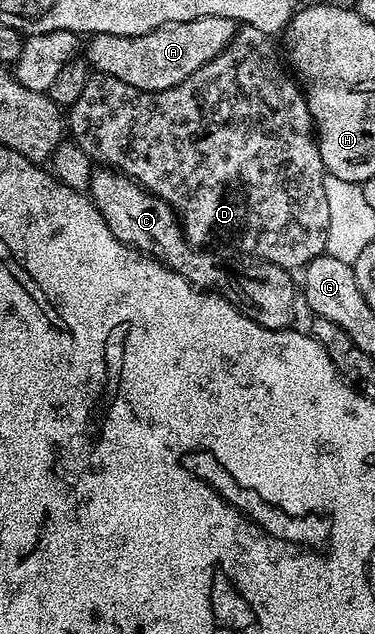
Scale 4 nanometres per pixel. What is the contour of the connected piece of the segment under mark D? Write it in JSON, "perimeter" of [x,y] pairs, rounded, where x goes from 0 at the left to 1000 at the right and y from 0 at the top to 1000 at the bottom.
{"perimeter":[[[664,38],[632,43],[629,58],[616,63],[603,73],[603,79],[592,79],[592,85],[581,85],[560,98],[549,98],[549,104],[539,104],[528,110],[517,110],[517,117],[507,117],[507,123],[496,123],[496,129],[485,129],[475,136],[464,136],[453,142],[432,142],[429,145],[381,145],[365,139],[349,139],[336,136],[336,129],[315,129],[315,123],[293,123],[283,117],[256,114],[253,117],[237,118],[235,128],[229,129],[227,139],[219,140],[219,150],[208,155],[208,161],[197,161],[189,170],[179,172],[176,177],[176,202],[187,210],[189,226],[208,229],[219,237],[229,237],[229,243],[245,254],[259,260],[304,265],[309,270],[323,271],[331,278],[341,278],[355,284],[360,290],[373,290],[395,303],[405,303],[421,312],[432,312],[432,319],[443,319],[453,323],[461,331],[469,333],[469,341],[480,345],[480,356],[491,361],[491,374],[501,379],[501,383],[536,393],[552,393],[555,385],[611,385],[619,391],[632,391],[640,397],[653,397],[661,404],[683,404],[685,412],[707,416],[739,416],[744,423],[765,423],[771,426],[800,426],[808,424],[813,416],[824,416],[837,407],[867,402],[869,397],[869,369],[875,368],[875,358],[880,356],[880,325],[869,320],[869,293],[864,292],[864,279],[869,276],[864,270],[864,257],[853,248],[853,238],[843,229],[843,211],[837,207],[837,197],[832,194],[832,181],[821,172],[821,155],[819,150],[805,144],[803,134],[768,121],[771,109],[755,107],[747,103],[747,88],[736,84],[728,58],[699,54],[699,47],[677,47],[677,41]]]}

